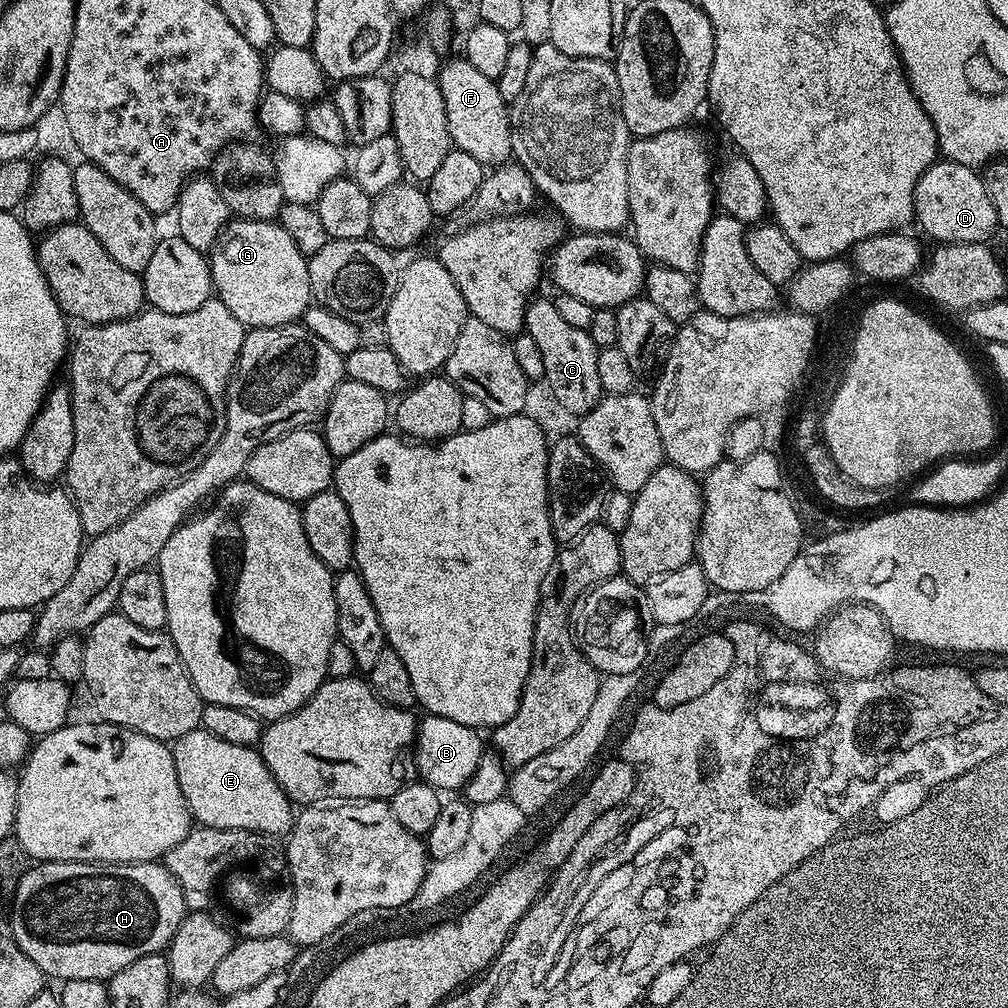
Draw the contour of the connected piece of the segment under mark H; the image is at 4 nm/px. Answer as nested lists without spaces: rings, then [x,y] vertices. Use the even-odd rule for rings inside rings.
[[[36,862],[25,872],[24,876],[16,884],[12,900],[12,929],[10,935],[17,946],[25,952],[43,970],[45,977],[56,979],[56,982],[73,980],[74,978],[90,978],[91,980],[103,980],[107,982],[122,966],[130,966],[138,958],[142,958],[151,952],[163,953],[168,943],[173,943],[178,926],[186,915],[184,907],[184,895],[178,886],[178,882],[171,876],[168,869],[160,862],[145,862],[143,864],[101,864],[99,862],[72,862],[65,866],[60,862]],[[77,908],[76,921],[68,917],[68,911]]]

